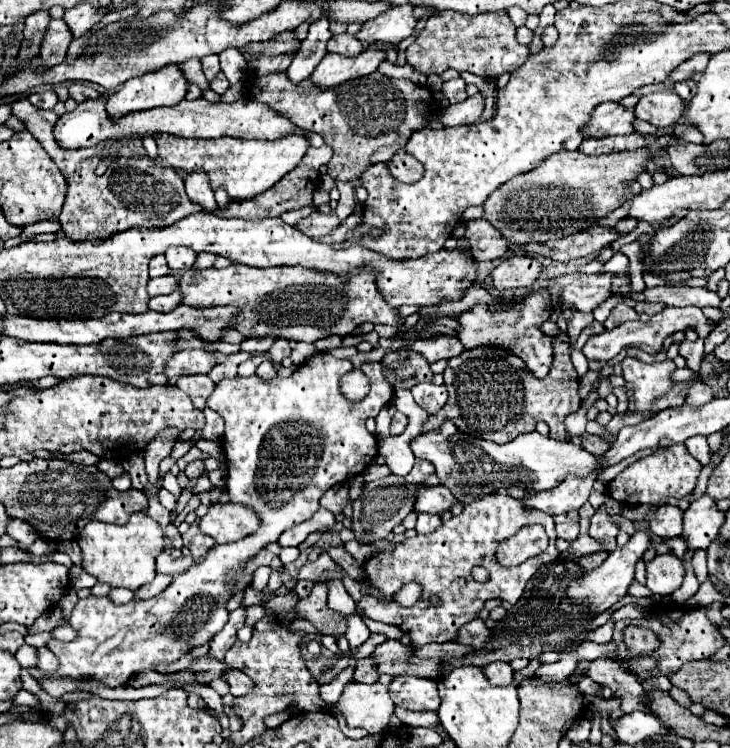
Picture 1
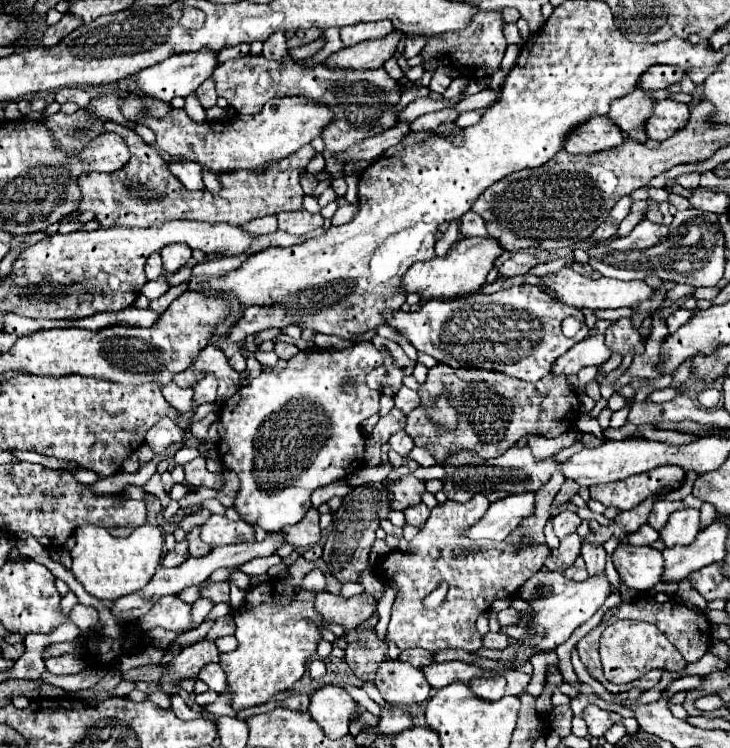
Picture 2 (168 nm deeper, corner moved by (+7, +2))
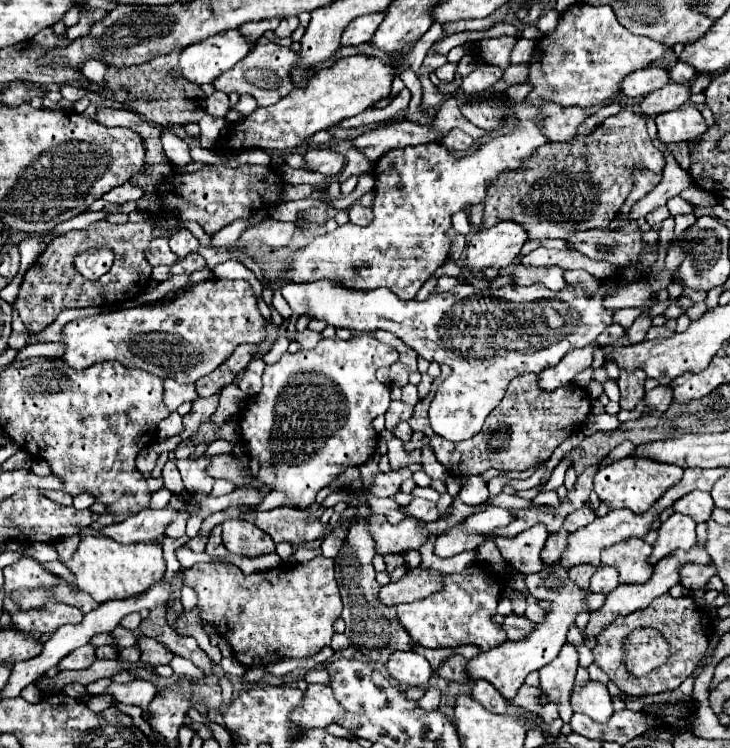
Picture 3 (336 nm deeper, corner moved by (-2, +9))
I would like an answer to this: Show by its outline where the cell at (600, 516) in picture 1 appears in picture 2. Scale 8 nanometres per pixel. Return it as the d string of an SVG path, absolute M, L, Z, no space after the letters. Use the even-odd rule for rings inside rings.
M582 544L582 558L586 562L586 570L590 576L598 574L598 572L604 572L604 566L606 566L606 552L604 548L596 548L592 544Z

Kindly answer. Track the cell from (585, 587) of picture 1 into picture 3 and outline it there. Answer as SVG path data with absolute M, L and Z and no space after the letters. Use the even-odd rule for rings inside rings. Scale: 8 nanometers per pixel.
M545 565L539 573L527 575L525 577L525 585L527 585L527 591L529 593L535 593L537 599L545 599L549 603L549 609L545 613L545 619L541 623L535 623L535 627L531 629L531 633L525 639L505 641L503 645L499 645L495 649L481 651L465 667L465 673L467 673L467 677L471 681L485 679L485 681L493 683L507 701L511 701L511 697L515 697L515 693L519 691L521 683L525 681L525 677L531 671L541 669L543 665L547 665L549 661L553 661L559 655L561 647L567 641L565 639L567 637L567 631L571 629L571 625L575 625L575 617L581 611L591 611L589 605L587 605L587 595L591 595L591 591L577 587L569 579L567 569L563 569L561 565L553 565L553 567Z

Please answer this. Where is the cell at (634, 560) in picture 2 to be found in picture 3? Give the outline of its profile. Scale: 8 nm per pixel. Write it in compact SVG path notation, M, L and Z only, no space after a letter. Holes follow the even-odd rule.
M629 537L627 541L615 543L611 549L601 553L603 565L613 565L619 569L621 583L645 583L651 579L655 565L649 563L653 545L643 539Z

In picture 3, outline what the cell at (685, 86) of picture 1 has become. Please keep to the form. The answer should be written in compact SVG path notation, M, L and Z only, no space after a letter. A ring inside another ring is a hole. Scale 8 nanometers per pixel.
M677 61L675 67L671 67L669 73L671 73L673 83L689 83L689 81L693 81L697 77L697 71L691 69L691 65L685 65L681 61Z

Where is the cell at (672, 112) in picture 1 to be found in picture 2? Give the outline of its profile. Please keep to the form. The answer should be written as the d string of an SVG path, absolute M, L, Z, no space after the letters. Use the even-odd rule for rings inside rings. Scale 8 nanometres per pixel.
M660 100L654 106L654 116L646 122L646 134L648 138L662 142L678 132L678 128L684 128L688 118L690 110L686 104L674 100Z

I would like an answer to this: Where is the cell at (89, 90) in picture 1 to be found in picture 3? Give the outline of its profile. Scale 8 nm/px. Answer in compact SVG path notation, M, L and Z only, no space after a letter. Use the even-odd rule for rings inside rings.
M63 85L61 87L61 95L67 101L79 101L81 97L87 95L87 91L85 89L79 89L79 87L73 87L73 85Z

